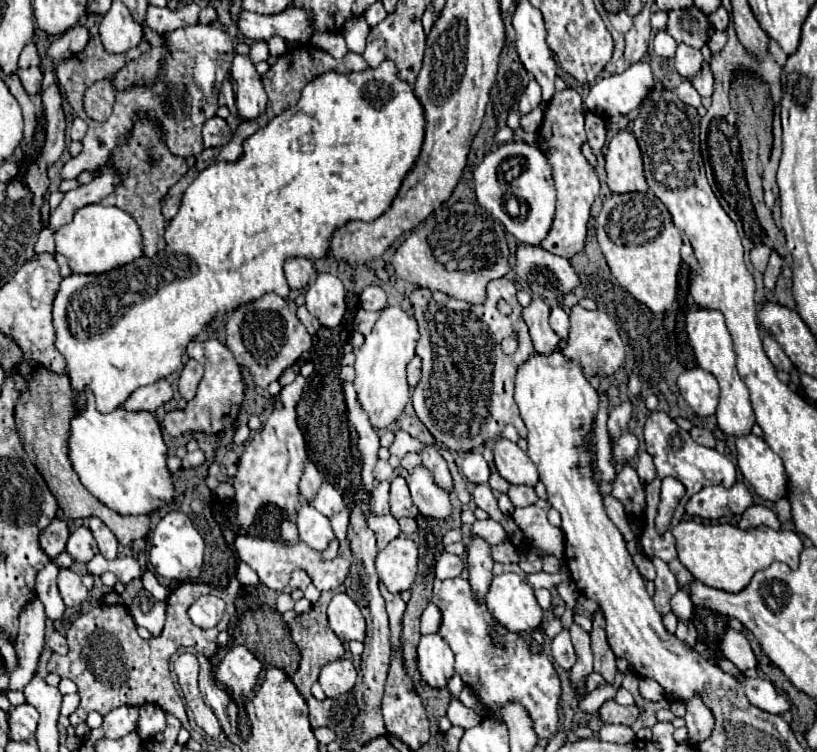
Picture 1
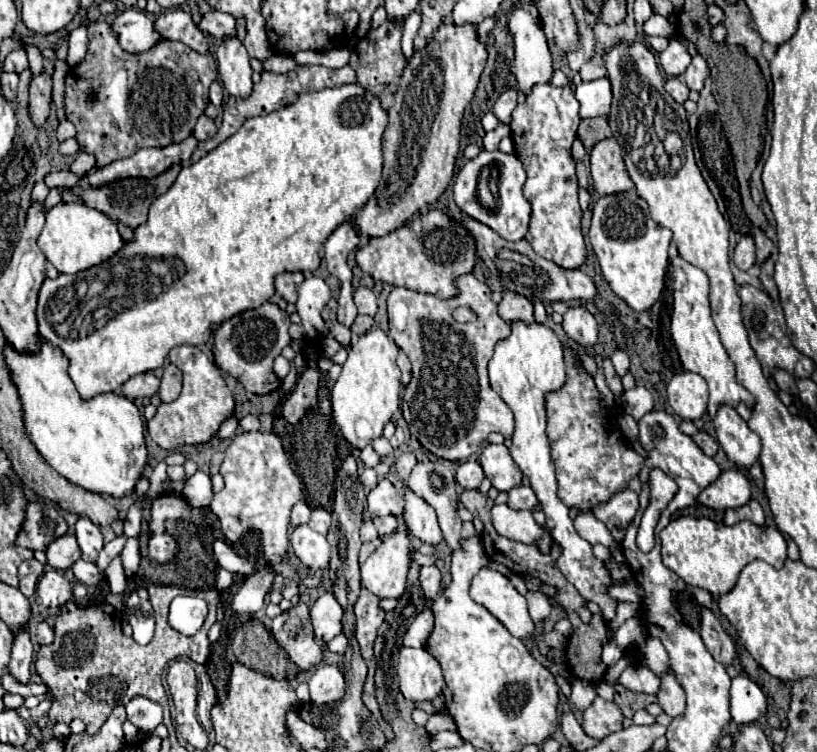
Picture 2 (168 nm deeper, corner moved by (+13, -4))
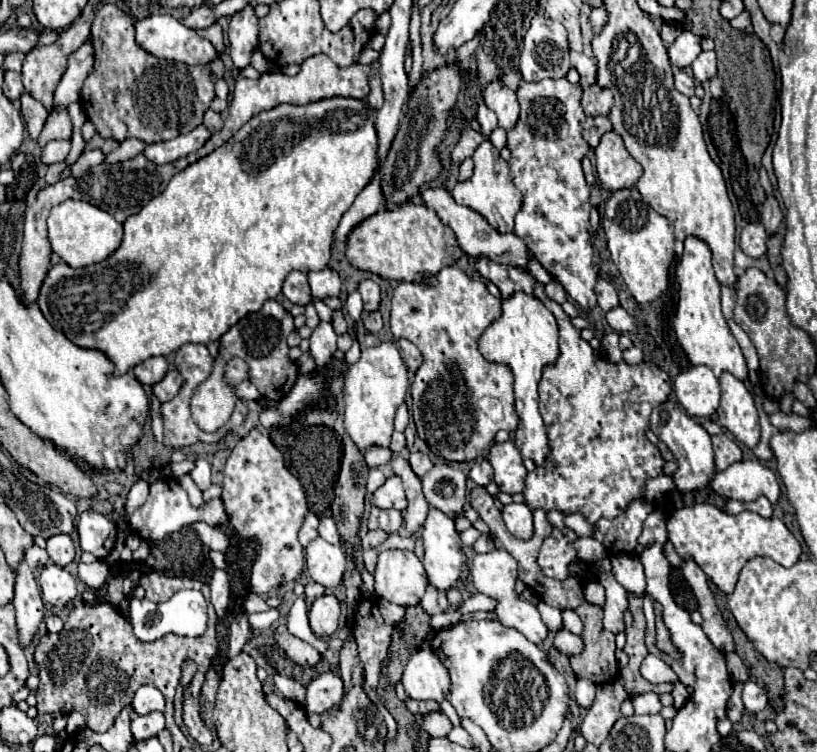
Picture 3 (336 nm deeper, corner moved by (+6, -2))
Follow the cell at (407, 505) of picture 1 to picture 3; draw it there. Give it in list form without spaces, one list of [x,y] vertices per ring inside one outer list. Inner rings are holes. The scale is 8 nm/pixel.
[[[398,475],[386,479],[386,483],[374,491],[372,495],[372,503],[380,509],[398,509],[404,511],[408,501],[404,495],[404,487],[402,487],[402,479]]]

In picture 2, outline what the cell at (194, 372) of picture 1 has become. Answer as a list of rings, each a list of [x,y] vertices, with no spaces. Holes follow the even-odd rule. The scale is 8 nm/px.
[[[167,365],[163,369],[163,377],[161,377],[161,387],[159,387],[159,397],[163,403],[171,403],[179,397],[181,393],[181,385],[183,385],[183,375],[175,365]]]

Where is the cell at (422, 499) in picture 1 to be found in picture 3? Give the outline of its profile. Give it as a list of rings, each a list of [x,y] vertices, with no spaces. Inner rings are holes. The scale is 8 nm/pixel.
[[[430,509],[428,519],[424,523],[424,531],[422,531],[422,539],[424,539],[424,569],[428,573],[428,581],[432,587],[436,587],[442,593],[448,593],[450,589],[458,589],[460,593],[466,591],[466,583],[462,583],[468,575],[468,567],[466,567],[466,555],[462,551],[462,543],[460,543],[460,535],[454,529],[454,521],[444,515],[438,509]]]

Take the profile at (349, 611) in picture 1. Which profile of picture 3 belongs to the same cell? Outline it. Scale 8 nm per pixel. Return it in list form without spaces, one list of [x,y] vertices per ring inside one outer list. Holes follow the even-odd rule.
[[[322,595],[314,599],[310,607],[310,627],[318,637],[330,637],[340,623],[340,601],[334,595]]]

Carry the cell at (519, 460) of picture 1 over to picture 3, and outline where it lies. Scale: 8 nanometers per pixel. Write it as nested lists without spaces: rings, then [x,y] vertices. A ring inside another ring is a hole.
[[[512,441],[494,443],[490,447],[488,461],[494,467],[494,481],[498,483],[500,491],[510,495],[524,491],[526,467],[522,463],[522,455],[518,447]]]

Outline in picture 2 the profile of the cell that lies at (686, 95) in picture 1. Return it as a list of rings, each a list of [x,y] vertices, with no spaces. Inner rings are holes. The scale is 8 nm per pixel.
[[[671,77],[665,81],[665,91],[677,101],[677,103],[685,103],[689,97],[689,89],[687,85],[679,79],[679,77]]]

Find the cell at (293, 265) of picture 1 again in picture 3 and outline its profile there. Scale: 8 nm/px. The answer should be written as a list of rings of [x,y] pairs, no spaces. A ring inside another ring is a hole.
[[[294,271],[286,277],[282,293],[288,301],[296,303],[296,305],[308,305],[312,301],[312,293],[310,293],[310,285],[308,285],[308,277],[302,271]]]

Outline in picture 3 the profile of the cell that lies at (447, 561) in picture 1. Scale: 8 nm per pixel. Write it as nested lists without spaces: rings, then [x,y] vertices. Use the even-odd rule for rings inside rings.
[[[428,585],[428,589],[426,589],[426,595],[424,595],[424,599],[420,601],[420,605],[422,605],[422,609],[424,609],[430,617],[436,615],[436,613],[448,611],[448,599],[446,599],[446,595],[444,595],[444,593],[438,593],[438,589],[430,589],[430,585]]]

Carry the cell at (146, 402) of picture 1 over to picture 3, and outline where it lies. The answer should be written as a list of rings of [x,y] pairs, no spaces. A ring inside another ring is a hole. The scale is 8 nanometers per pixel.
[[[162,355],[160,357],[150,357],[150,359],[138,363],[132,369],[134,377],[138,377],[138,381],[142,385],[154,385],[154,383],[158,383],[166,375],[166,371],[168,371],[168,361]]]

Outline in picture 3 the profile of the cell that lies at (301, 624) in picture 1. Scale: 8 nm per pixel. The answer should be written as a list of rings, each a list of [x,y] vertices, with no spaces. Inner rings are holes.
[[[284,623],[276,627],[276,631],[274,631],[274,643],[286,653],[286,657],[292,663],[302,665],[302,667],[314,667],[322,659],[322,655],[312,645],[308,645],[306,641],[290,635]]]

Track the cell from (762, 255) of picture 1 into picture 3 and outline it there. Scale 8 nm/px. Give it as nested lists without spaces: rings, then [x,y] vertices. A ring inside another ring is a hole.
[[[748,223],[740,233],[740,247],[750,257],[762,257],[766,253],[766,239],[762,223]]]

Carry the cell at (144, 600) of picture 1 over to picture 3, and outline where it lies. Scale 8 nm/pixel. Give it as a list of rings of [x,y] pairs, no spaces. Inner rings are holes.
[[[182,589],[172,595],[172,599],[164,603],[154,603],[148,599],[132,599],[130,601],[130,625],[134,629],[134,635],[144,641],[156,641],[168,633],[174,635],[188,635],[188,637],[200,637],[206,631],[206,601],[200,591],[192,589]]]

